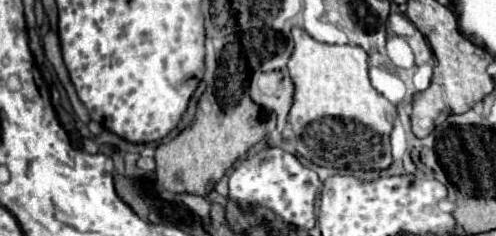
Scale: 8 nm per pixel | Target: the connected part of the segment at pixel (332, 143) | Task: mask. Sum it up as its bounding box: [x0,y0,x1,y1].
[289,29,397,169]

